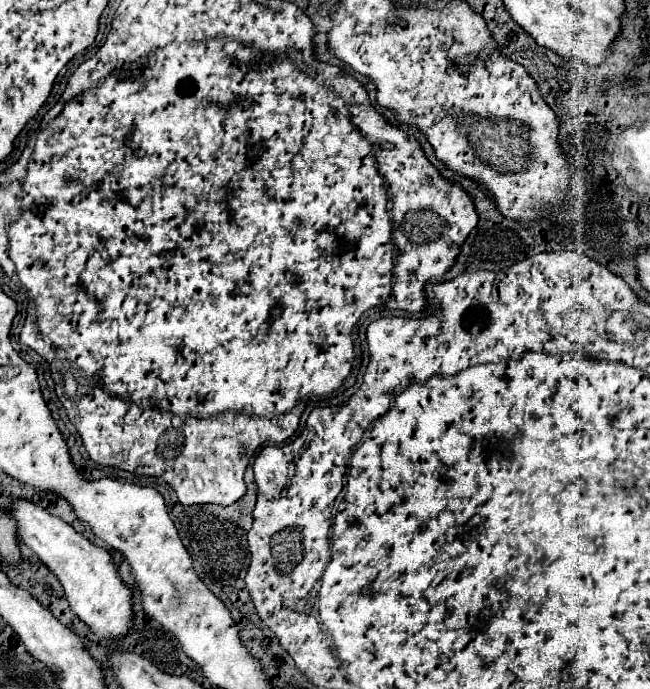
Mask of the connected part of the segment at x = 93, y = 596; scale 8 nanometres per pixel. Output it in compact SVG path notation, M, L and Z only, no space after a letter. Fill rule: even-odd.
M14 499L8 515L16 521L18 539L28 545L38 559L60 579L70 609L100 637L122 637L132 625L132 591L122 583L112 557L106 549L96 547L86 537L76 533L68 523L52 517L40 505L28 499Z

